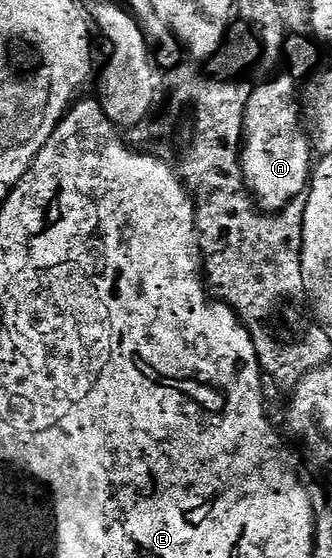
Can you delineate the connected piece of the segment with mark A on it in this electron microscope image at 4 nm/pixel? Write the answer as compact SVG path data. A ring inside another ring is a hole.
M282 75L279 79L274 79L271 83L262 83L256 86L250 92L250 99L246 103L246 134L244 136L244 148L242 151L242 172L246 178L246 185L255 195L256 202L261 210L267 213L281 213L285 211L288 204L301 200L307 194L308 188L311 186L312 174L310 170L314 167L315 148L312 146L311 136L306 136L306 127L302 124L302 107L297 103L298 99L298 83L290 75Z

